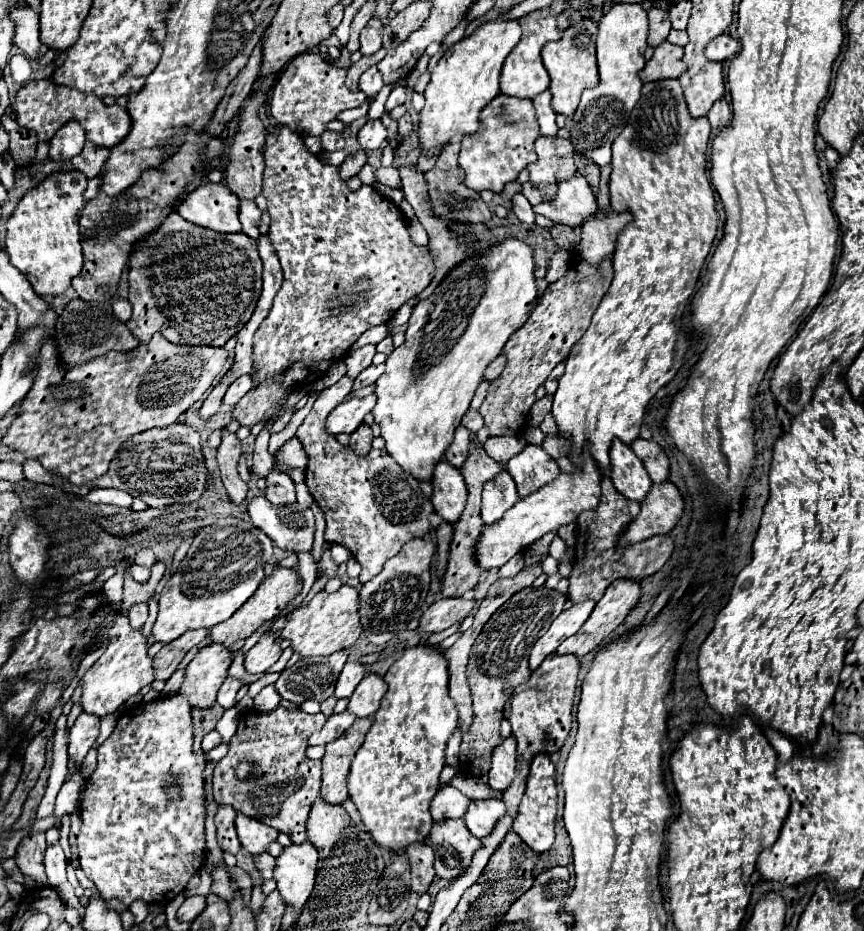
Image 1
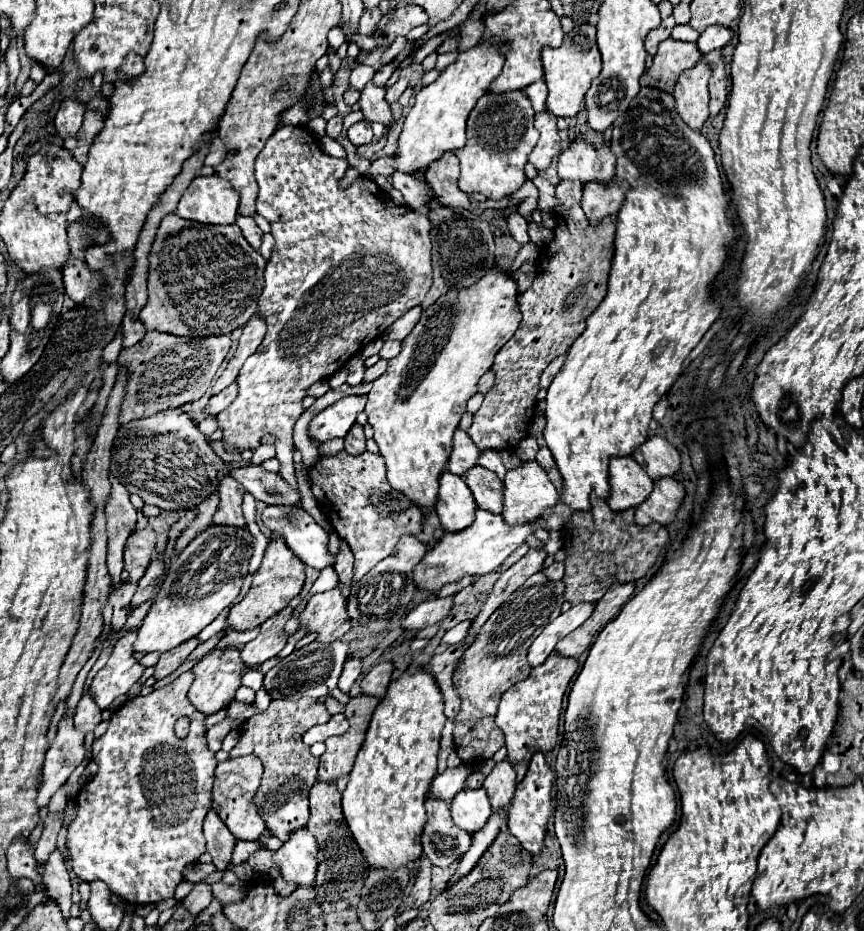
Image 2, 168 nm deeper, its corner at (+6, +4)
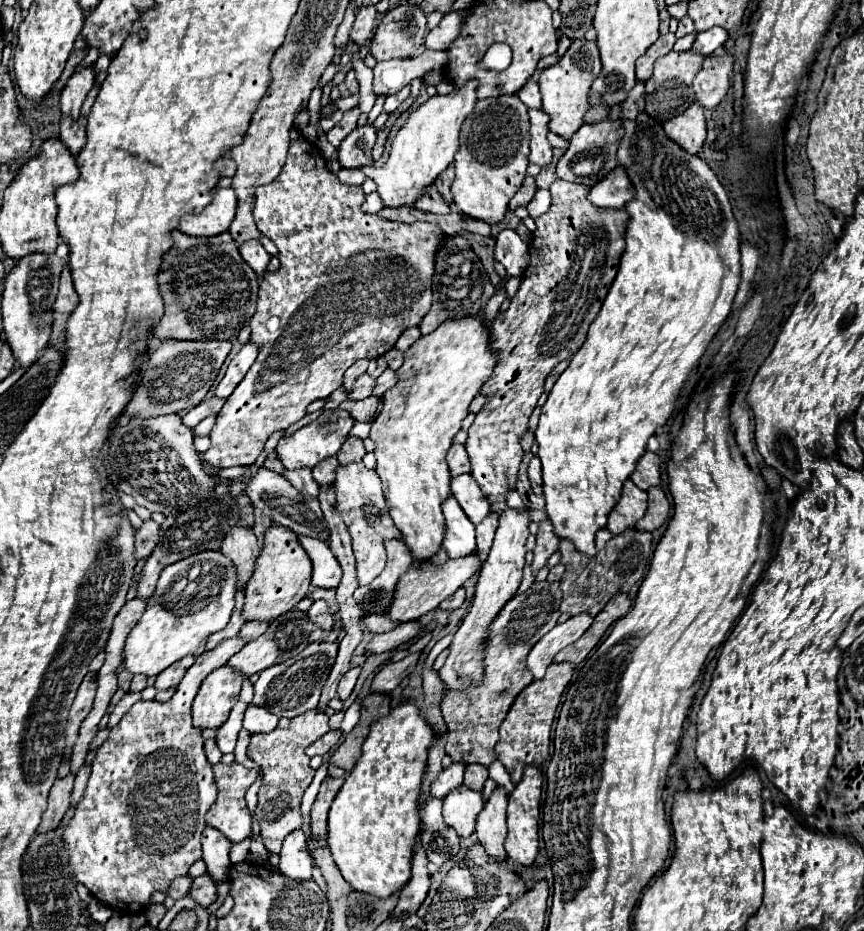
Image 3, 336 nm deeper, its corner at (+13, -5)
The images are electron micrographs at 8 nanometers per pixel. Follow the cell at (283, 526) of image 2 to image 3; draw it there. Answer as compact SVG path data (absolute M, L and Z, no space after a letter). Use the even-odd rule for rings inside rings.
M298 535L298 543L308 551L312 561L312 585L314 587L338 587L342 569L336 557L332 555L328 543L320 539L310 539L308 535Z

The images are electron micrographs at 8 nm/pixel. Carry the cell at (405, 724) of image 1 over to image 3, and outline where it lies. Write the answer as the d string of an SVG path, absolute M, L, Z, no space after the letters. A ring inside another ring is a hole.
M404 699L392 707L386 717L370 725L370 735L362 745L362 755L338 791L328 815L328 845L342 877L352 885L352 889L372 893L376 897L388 897L390 893L400 891L402 885L410 879L414 843L420 835L418 793L432 739L434 731L420 715L414 699Z

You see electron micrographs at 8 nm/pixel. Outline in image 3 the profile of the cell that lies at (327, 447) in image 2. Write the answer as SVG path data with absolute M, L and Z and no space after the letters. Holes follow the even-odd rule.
M330 457L330 459L324 459L322 463L318 463L318 467L312 469L314 473L314 481L318 485L332 485L334 483L334 469L338 467L338 459L336 457Z

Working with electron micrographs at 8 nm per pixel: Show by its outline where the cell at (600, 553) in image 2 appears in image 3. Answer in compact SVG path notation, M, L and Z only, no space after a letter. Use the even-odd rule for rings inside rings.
M608 529L596 533L596 555L582 555L568 539L560 539L560 563L566 571L560 579L560 589L564 593L560 611L568 615L590 613L592 617L602 611L606 601L616 593L628 593L636 581L640 581L652 559L652 533L640 533L636 529L626 529L620 535L612 535Z

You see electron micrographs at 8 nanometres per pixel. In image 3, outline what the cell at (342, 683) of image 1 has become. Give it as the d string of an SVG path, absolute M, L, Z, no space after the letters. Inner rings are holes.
M354 667L354 669L350 669L350 671L340 679L340 683L338 683L338 697L340 697L342 701L350 697L350 693L352 693L352 689L354 689L354 685L356 685L358 675L360 675L360 667Z

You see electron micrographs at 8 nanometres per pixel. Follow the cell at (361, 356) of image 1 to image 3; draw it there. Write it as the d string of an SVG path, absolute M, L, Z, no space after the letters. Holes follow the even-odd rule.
M360 375L354 381L352 391L348 393L348 399L366 399L372 395L372 387L374 387L374 377L370 375Z

